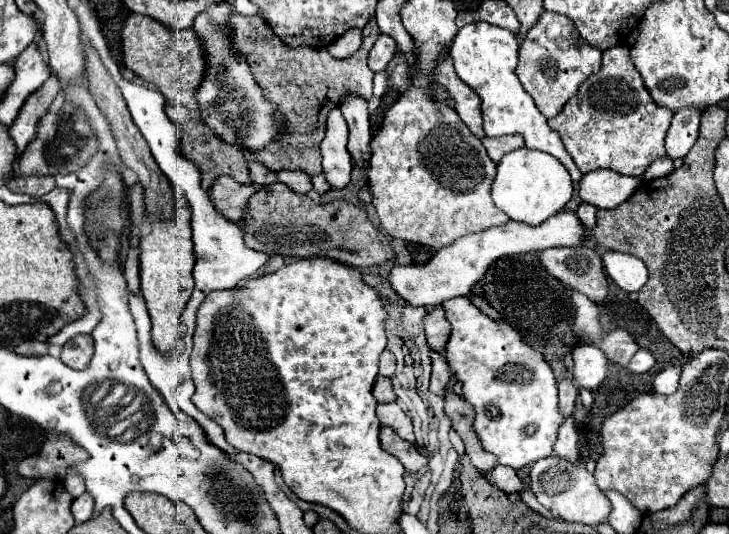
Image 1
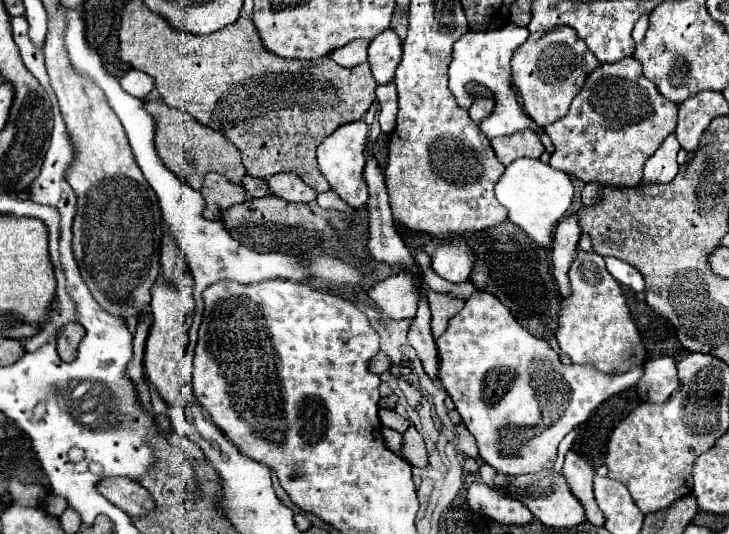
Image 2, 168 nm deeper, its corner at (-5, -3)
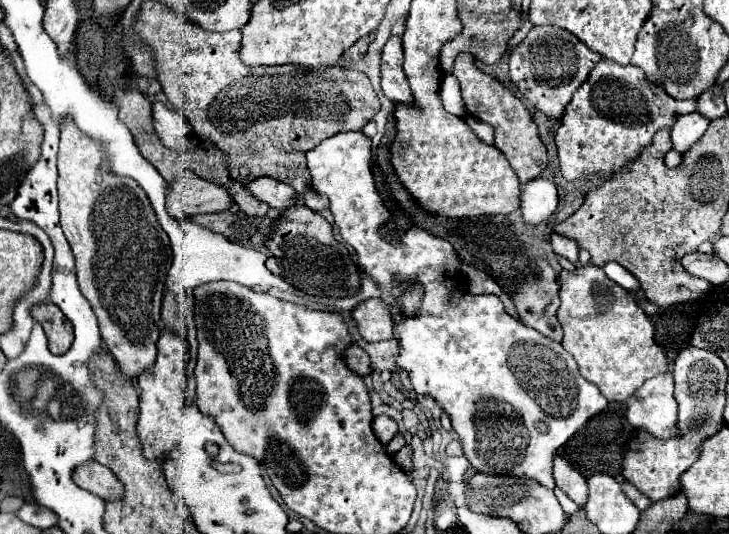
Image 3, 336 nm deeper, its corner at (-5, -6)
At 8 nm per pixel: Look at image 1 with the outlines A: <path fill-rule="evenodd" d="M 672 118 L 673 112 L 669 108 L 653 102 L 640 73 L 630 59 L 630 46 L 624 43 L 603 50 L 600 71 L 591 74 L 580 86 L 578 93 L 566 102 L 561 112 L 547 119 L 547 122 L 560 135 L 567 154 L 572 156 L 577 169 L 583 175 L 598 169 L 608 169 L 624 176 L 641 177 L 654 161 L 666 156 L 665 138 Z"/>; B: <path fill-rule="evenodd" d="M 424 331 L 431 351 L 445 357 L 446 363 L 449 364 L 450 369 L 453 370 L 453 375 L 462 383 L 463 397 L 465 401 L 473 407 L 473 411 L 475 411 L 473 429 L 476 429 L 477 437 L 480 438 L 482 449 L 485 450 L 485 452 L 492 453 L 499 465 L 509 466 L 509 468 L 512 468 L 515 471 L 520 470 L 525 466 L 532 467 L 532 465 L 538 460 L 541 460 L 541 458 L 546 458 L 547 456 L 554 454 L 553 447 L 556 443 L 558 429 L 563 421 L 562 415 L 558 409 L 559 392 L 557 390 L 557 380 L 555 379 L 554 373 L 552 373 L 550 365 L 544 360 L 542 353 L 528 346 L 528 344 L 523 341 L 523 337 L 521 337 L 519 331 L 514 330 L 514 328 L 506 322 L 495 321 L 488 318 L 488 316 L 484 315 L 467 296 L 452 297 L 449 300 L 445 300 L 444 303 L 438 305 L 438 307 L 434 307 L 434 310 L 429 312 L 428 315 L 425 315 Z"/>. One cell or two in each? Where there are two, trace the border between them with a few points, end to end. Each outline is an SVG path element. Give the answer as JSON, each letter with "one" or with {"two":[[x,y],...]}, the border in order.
{"A":"one","B":{"two":[[441,304],[450,327],[450,333],[446,340],[447,343],[444,346],[444,355]]}}

